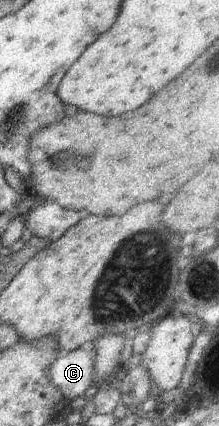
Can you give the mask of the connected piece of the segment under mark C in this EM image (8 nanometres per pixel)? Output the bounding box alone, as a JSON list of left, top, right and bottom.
[48,349,95,401]

